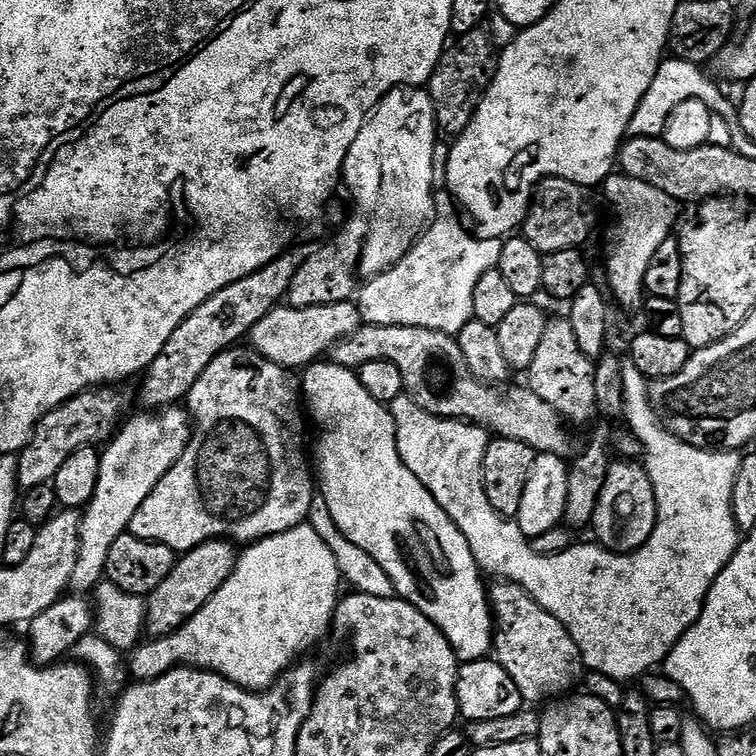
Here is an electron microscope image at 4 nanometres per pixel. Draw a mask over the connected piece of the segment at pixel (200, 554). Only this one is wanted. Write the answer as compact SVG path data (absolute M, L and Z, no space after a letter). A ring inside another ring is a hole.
M208 540L205 544L198 545L190 551L183 553L177 559L174 570L162 586L158 586L147 597L147 625L146 632L149 637L168 636L176 632L190 619L206 602L210 602L213 594L230 578L238 559L238 552L229 541Z

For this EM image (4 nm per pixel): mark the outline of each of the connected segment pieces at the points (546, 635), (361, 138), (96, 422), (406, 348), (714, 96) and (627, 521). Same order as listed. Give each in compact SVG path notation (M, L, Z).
M501 580L494 583L489 587L494 625L494 658L510 674L521 699L525 703L545 703L551 698L569 693L586 670L574 638L549 611L543 610L516 583Z
M423 87L396 88L393 92L387 92L362 126L362 130L358 130L358 138L354 138L354 146L350 146L344 159L342 180L345 185L348 183L353 198L362 207L368 208L368 241L360 259L361 277L380 276L386 269L395 266L415 246L426 225L437 215L438 209L431 182L437 141L434 106Z
M104 386L99 390L79 392L62 406L47 412L37 422L30 442L18 456L18 484L21 489L51 484L56 479L58 470L62 470L62 462L66 462L70 454L74 454L79 448L99 445L100 439L104 442L112 439L121 427L125 419L124 411L128 408L127 398L118 389L116 386Z
M364 324L350 338L337 344L330 353L331 359L338 366L358 370L366 366L366 362L385 360L394 362L398 370L402 370L404 391L412 400L430 414L444 416L447 420L467 420L470 424L478 424L487 428L493 437L501 440L517 440L526 442L536 453L552 452L560 457L567 457L572 448L572 440L568 437L569 421L559 416L548 402L542 402L538 394L534 394L531 387L512 388L509 392L500 392L499 387L485 384L476 380L470 374L470 366L466 366L466 358L462 358L459 339L447 336L438 330L422 330L418 326L377 326L377 324Z
M665 59L660 65L650 90L644 95L643 107L646 112L648 108L650 115L657 116L657 120L634 119L630 122L628 131L632 136L660 136L664 131L664 121L660 118L669 116L674 110L674 106L684 100L701 100L712 111L713 117L720 119L721 116L726 123L735 125L738 120L737 105L733 101L731 104L719 87L723 88L701 65L691 64L688 60Z
M620 458L609 463L606 486L602 486L602 498L594 510L590 525L596 531L595 543L610 552L636 552L654 534L658 506L654 498L654 486L643 463L632 458Z

